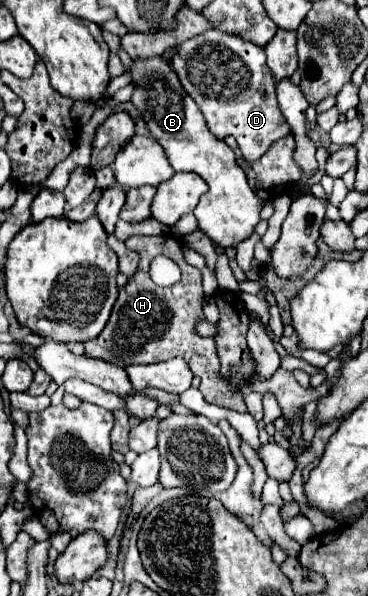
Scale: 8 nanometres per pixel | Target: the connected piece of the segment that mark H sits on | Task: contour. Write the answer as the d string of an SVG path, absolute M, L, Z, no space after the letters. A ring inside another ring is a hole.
M134 235L126 239L126 245L140 253L140 265L136 275L120 287L120 295L108 319L108 325L100 333L100 337L86 341L86 355L104 359L116 365L132 365L132 363L160 363L174 357L182 357L194 375L202 379L202 395L208 403L222 405L234 411L246 411L247 407L240 395L240 391L232 389L220 377L220 361L216 355L214 339L202 339L194 333L196 317L202 317L202 275L196 267L184 261L184 243L174 235L160 235L160 237L144 237ZM166 255L178 263L182 269L182 281L174 287L158 287L150 279L150 263L154 257Z

